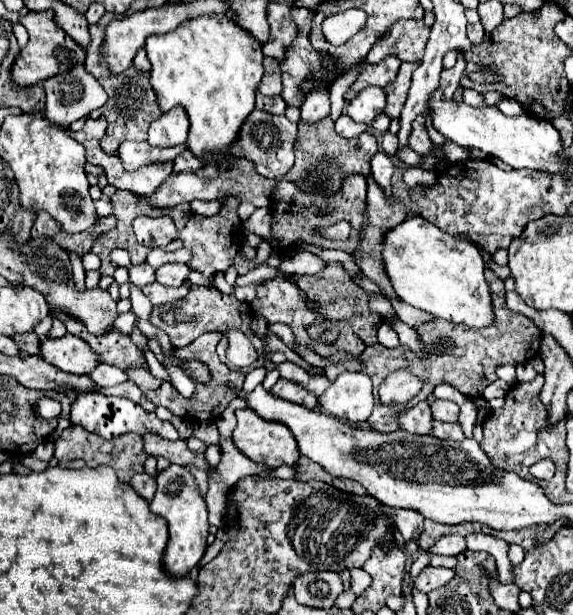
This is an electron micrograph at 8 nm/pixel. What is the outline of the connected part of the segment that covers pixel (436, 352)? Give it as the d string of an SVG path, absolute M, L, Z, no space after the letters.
M488 264L484 266L484 278L490 286L490 294L492 294L492 302L494 302L494 324L490 324L488 328L480 328L480 330L466 328L464 324L454 324L454 322L448 322L442 318L434 318L434 320L414 328L418 332L420 340L424 342L426 356L418 356L414 350L410 350L408 346L402 346L402 344L398 344L396 348L386 348L382 344L374 344L374 346L366 348L360 354L360 358L344 358L336 364L330 364L324 372L326 378L330 382L334 382L336 376L344 370L364 372L372 378L374 390L378 390L380 382L394 368L410 368L412 372L418 372L418 376L422 376L426 380L422 392L412 400L414 406L420 400L426 400L432 394L434 386L438 386L442 382L452 384L468 398L482 396L484 388L496 380L496 368L502 364L522 364L522 362L532 360L540 348L540 336L542 336L542 332L530 318L508 310L504 292L502 292L502 280L492 272L492 268Z

